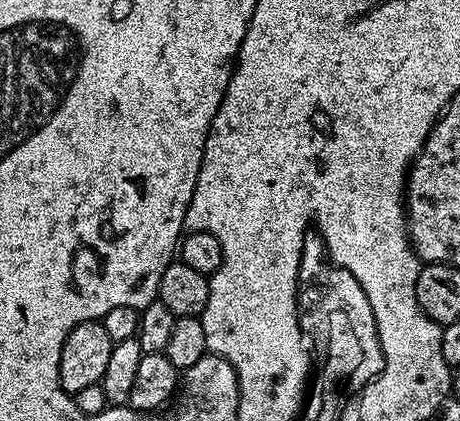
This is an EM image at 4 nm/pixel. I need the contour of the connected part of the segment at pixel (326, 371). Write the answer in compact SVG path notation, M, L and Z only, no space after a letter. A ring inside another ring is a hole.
M309 235L305 238L305 246L301 252L301 275L300 285L297 291L297 312L301 319L301 331L310 342L317 346L321 341L333 341L333 349L328 349L323 354L323 361L319 367L319 377L345 377L349 373L349 390L353 395L360 394L374 380L369 374L369 369L382 370L385 367L385 357L381 354L381 340L375 323L375 311L371 311L371 303L355 275L351 271L341 269L329 260L325 251L325 242L320 236ZM357 349L369 349L369 357L341 357L341 353L357 353Z

